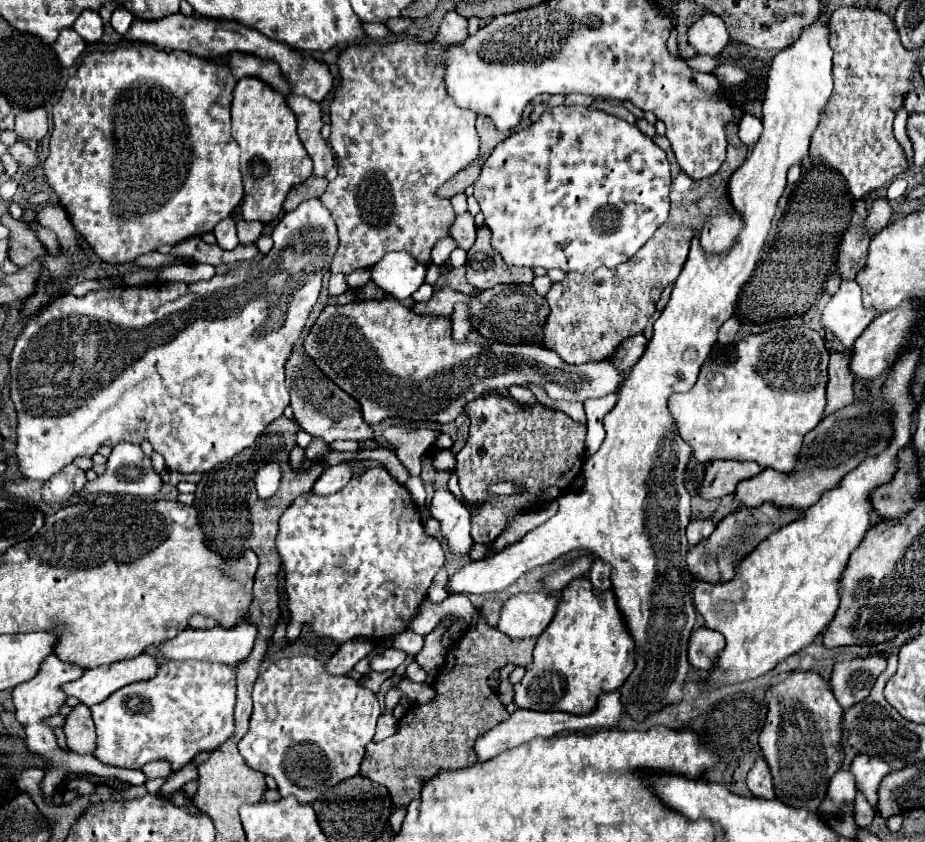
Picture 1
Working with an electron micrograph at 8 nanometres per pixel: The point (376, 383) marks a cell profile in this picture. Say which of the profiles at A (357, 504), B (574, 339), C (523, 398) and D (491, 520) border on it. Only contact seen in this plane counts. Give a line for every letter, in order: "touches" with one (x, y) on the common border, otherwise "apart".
A: apart
B: touches (568, 362)
C: touches (517, 384)
D: touches (483, 394)

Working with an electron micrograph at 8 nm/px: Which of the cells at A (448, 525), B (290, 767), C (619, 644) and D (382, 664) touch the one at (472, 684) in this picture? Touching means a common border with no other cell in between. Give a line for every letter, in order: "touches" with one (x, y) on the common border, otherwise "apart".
A: apart
B: touches (364, 755)
C: touches (531, 654)
D: apart

